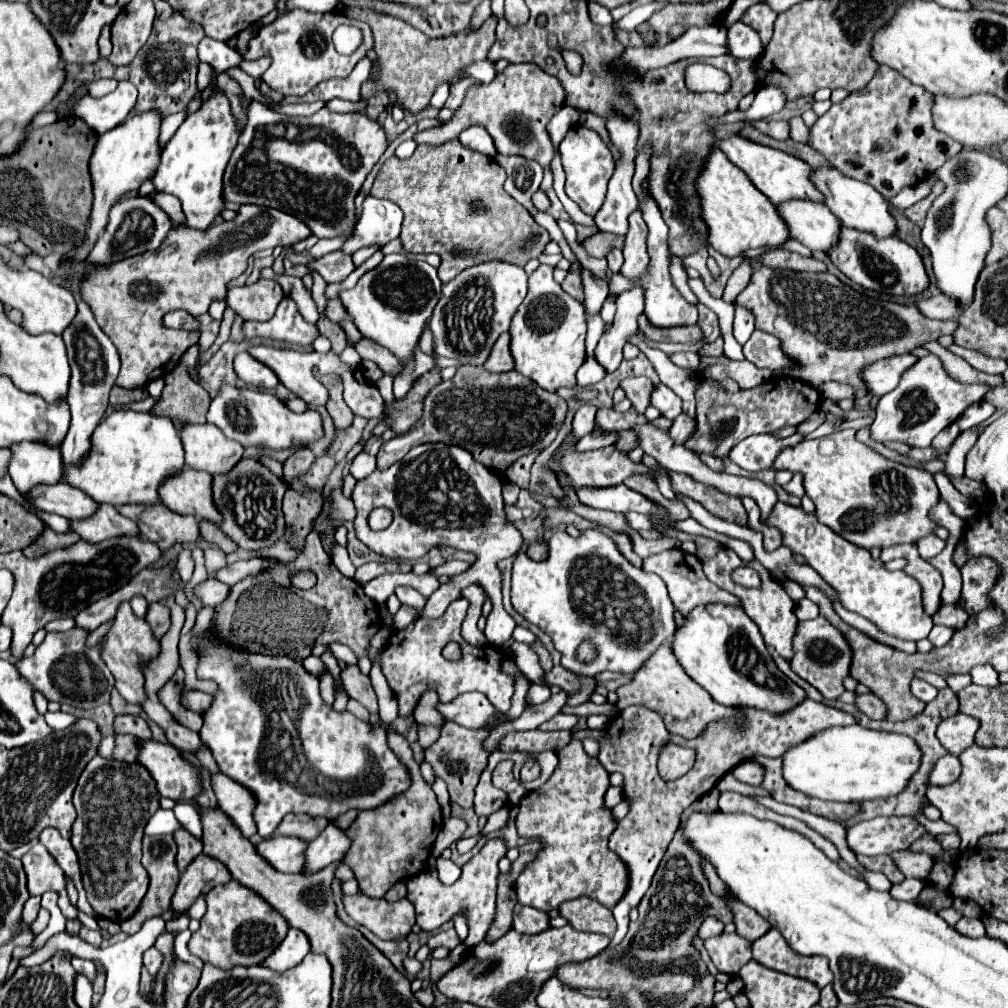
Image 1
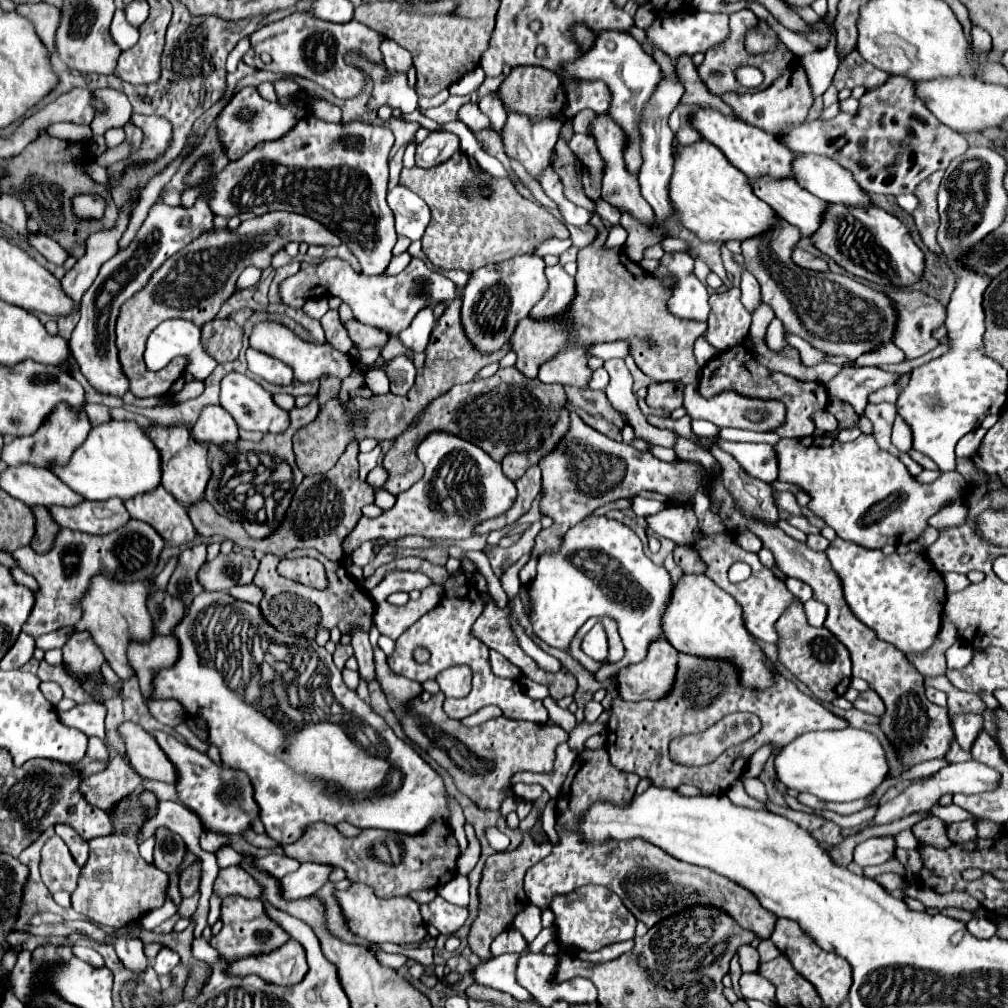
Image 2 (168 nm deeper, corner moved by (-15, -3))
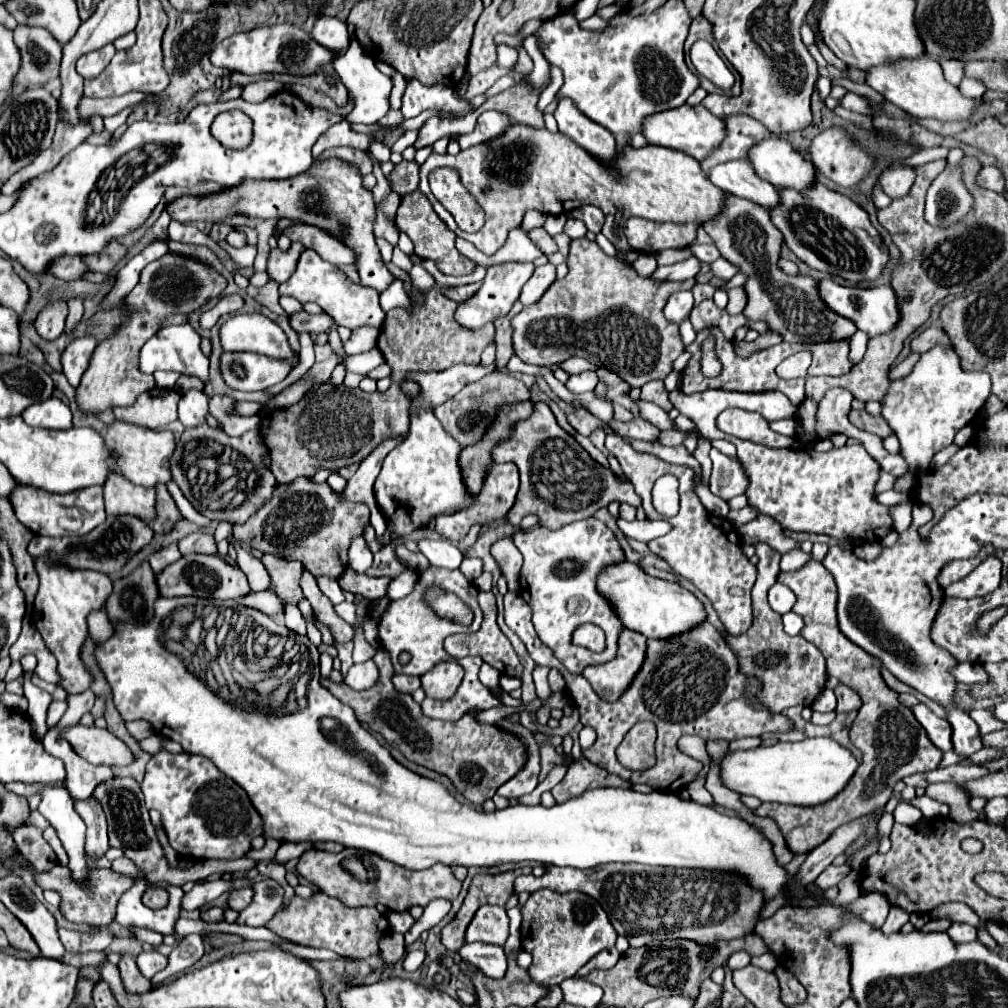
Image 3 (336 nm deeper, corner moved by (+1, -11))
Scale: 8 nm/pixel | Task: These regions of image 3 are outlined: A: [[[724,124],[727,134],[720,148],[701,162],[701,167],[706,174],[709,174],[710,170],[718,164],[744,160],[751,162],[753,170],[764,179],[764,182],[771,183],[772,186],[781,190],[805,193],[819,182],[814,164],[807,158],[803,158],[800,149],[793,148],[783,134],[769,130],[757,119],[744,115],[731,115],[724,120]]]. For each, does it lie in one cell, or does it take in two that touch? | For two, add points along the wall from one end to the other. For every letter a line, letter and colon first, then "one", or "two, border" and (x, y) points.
A: two, border (783, 137), (760, 140), (747, 153), (749, 160)

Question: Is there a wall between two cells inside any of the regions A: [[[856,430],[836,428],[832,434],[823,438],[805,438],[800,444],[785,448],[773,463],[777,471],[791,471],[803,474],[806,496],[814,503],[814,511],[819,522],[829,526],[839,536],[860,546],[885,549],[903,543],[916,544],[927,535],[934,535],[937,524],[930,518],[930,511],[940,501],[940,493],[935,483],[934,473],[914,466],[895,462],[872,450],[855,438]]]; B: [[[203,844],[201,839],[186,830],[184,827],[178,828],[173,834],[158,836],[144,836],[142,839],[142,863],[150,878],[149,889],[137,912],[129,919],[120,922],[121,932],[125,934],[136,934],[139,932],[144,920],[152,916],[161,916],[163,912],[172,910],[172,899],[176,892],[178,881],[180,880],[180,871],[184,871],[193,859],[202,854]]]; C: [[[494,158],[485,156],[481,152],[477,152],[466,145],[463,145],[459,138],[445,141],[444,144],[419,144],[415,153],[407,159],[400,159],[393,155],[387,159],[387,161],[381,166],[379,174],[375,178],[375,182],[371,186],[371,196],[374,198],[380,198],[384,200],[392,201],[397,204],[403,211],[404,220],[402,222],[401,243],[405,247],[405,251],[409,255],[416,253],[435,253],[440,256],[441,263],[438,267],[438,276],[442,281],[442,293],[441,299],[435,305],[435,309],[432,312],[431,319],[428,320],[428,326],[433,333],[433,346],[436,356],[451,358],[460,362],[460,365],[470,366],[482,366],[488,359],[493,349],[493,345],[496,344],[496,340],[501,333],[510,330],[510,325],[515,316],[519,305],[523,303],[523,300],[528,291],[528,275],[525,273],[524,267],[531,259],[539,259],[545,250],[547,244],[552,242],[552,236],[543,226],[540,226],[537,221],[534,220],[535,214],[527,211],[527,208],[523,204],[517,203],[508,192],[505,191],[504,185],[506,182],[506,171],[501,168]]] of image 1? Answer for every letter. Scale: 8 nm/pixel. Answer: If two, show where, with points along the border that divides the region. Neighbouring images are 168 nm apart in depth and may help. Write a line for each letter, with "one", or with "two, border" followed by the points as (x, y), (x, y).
A: one
B: two, border (172, 834), (173, 841), (177, 847), (175, 863), (179, 871)
C: two, border (523, 267), (504, 260), (487, 260), (466, 267), (455, 277), (442, 283)

